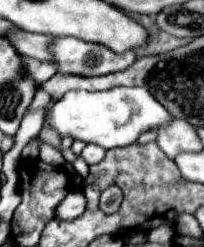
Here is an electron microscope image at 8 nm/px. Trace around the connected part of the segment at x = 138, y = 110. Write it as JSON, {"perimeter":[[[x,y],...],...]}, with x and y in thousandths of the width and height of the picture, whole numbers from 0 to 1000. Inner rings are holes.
{"perimeter":[[[559,352],[529,368],[333,368],[294,409],[255,425],[245,449],[245,506],[314,555],[343,547],[353,563],[392,563],[412,579],[471,579],[510,603],[569,603],[667,579],[667,563],[735,522],[784,522],[794,506],[824,506],[853,474],[814,457],[814,441],[725,377],[725,360],[696,352]]]}

